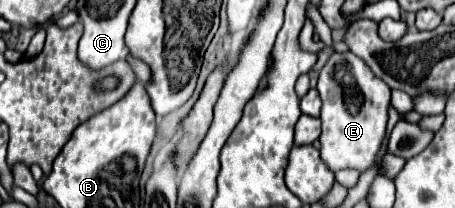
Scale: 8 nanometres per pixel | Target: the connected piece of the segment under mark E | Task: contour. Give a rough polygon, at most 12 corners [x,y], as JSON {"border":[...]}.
{"border":[[352,52],[318,76],[320,154],[368,170],[390,88]]}

